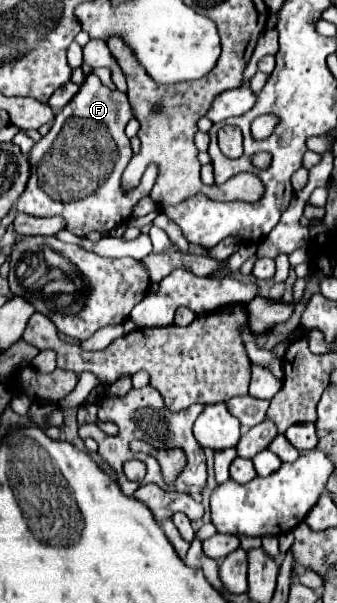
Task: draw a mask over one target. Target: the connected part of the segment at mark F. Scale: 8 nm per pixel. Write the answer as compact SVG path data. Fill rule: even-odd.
M89 74L71 104L57 112L51 130L31 148L31 176L17 200L17 210L39 218L63 216L67 230L75 236L93 230L109 234L109 230L127 222L133 206L149 196L159 176L159 170L151 166L135 190L121 190L121 174L131 160L131 146L125 136L125 124L131 118L127 94L107 88L95 74ZM41 182L47 182L47 190Z

